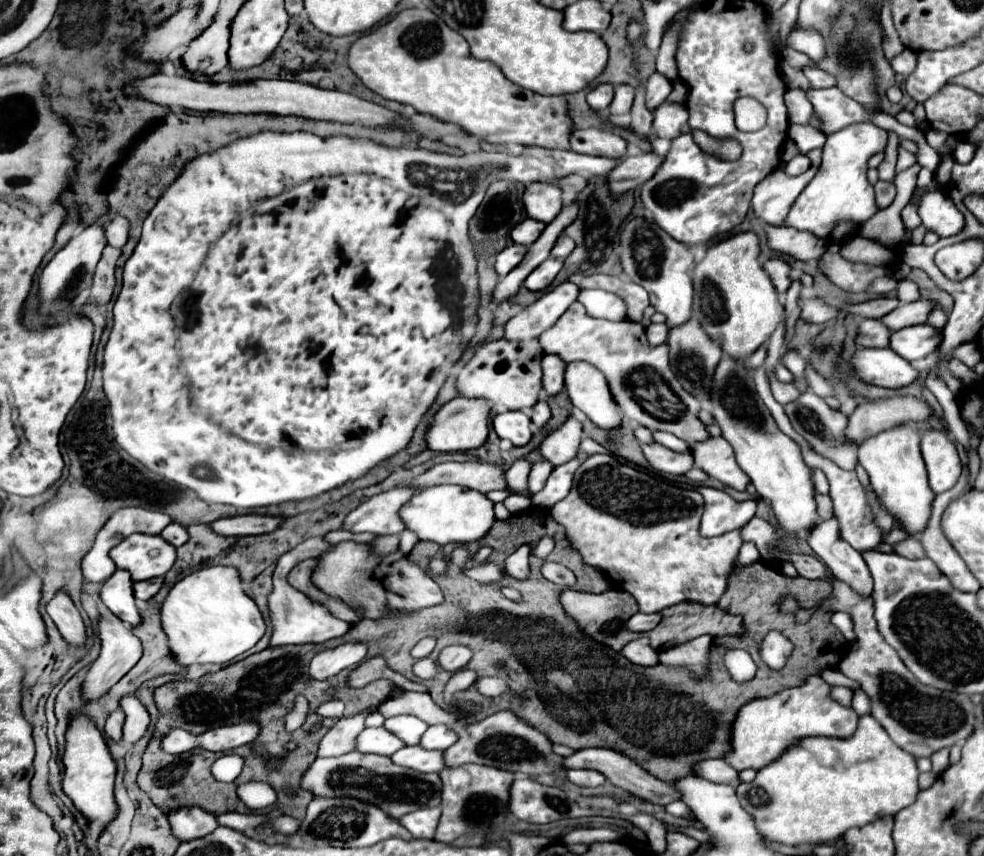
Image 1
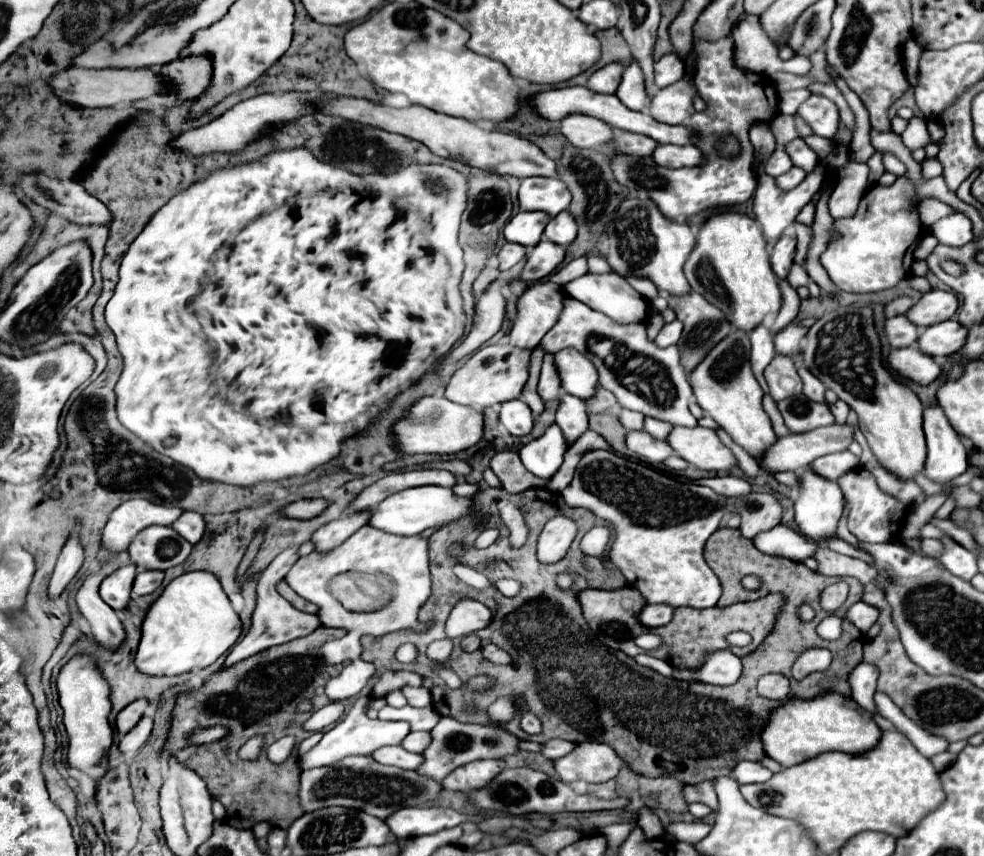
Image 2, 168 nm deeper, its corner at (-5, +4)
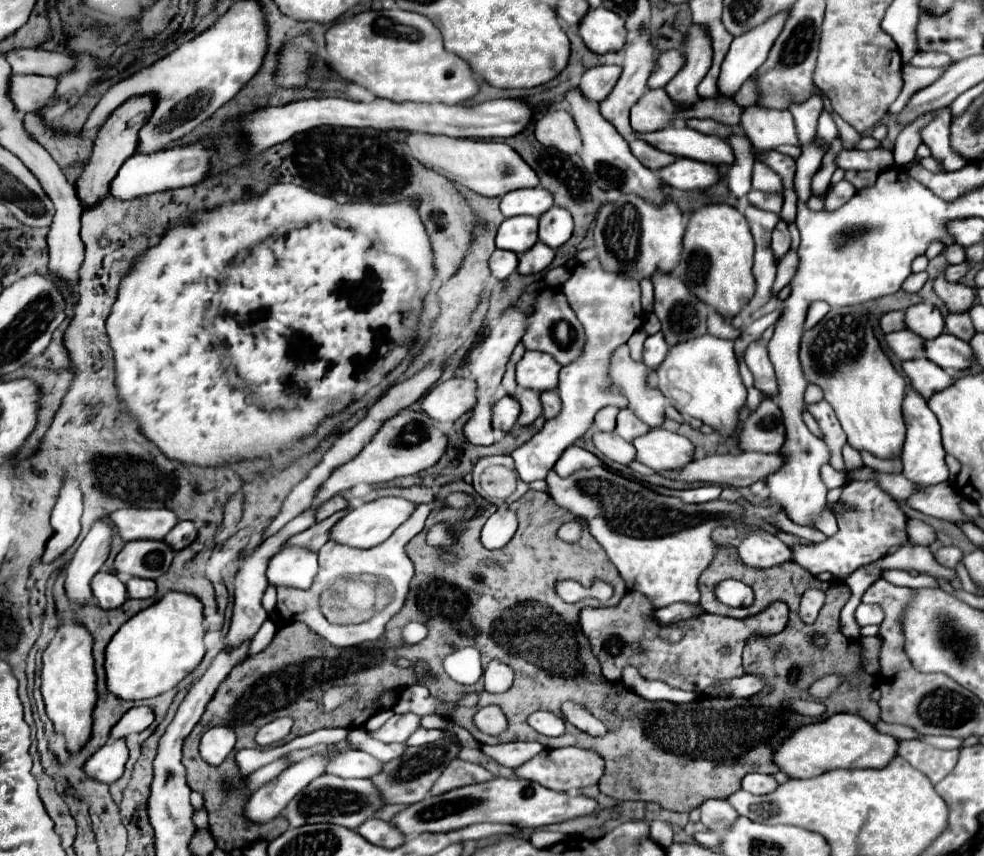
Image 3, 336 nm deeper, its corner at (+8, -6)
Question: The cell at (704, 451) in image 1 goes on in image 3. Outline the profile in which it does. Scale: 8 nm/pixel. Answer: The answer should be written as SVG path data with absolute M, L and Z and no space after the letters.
M663 427L637 437L633 445L637 449L637 461L655 471L679 471L695 459L695 445L687 437Z

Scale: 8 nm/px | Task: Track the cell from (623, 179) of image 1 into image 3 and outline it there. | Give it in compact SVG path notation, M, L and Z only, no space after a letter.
M679 157L671 165L663 167L659 171L659 177L663 183L681 191L703 191L705 187L711 187L717 181L717 167L703 161Z

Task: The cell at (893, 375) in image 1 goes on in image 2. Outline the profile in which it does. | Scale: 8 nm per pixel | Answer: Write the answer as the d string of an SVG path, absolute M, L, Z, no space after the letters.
M916 347L894 349L888 357L888 363L898 375L920 385L930 385L942 375L942 365L938 365L930 355L922 353Z

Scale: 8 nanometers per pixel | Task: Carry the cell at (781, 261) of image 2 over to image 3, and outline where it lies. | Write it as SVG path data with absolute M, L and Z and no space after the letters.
M779 221L779 225L773 231L773 243L771 243L775 259L781 259L789 251L789 245L791 245L791 237L789 237L787 225L783 221Z

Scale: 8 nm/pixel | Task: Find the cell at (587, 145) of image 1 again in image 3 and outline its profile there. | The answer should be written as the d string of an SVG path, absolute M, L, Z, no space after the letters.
M565 109L541 113L535 121L535 135L545 147L555 147L567 155L575 155L581 149L581 135L577 131L575 119Z

